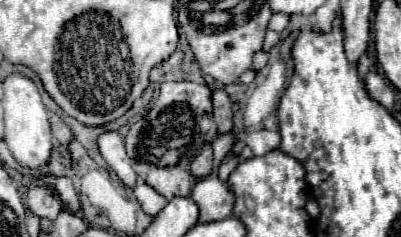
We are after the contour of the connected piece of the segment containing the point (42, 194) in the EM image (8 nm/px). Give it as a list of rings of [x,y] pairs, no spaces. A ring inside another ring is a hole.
[[[31,187],[29,193],[27,193],[27,209],[33,215],[37,215],[39,219],[41,217],[55,219],[61,213],[61,203],[59,203],[59,199],[49,189]]]

